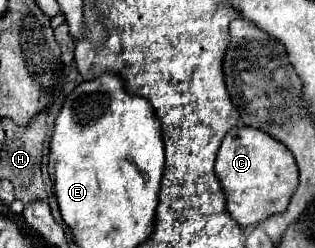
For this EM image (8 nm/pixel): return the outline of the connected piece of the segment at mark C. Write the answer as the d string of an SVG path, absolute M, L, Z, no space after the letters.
M235 126L227 132L217 152L215 174L227 198L227 210L241 228L257 224L271 214L285 212L297 186L297 164L289 148L251 126Z

